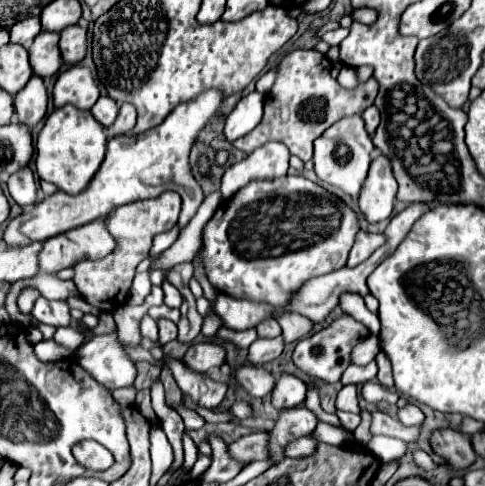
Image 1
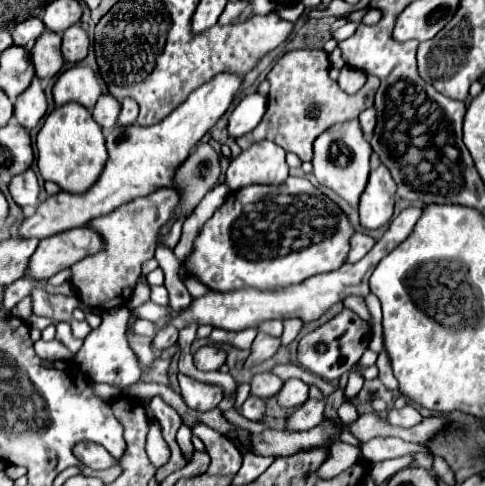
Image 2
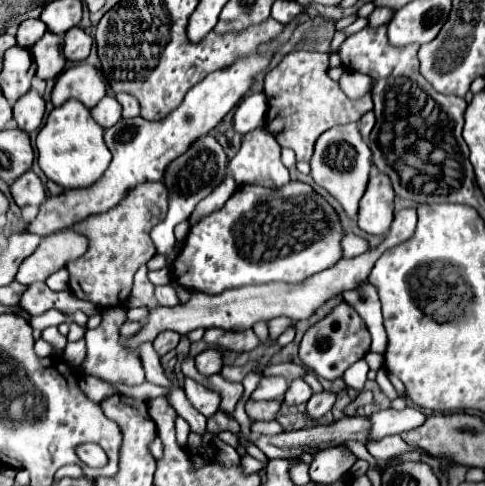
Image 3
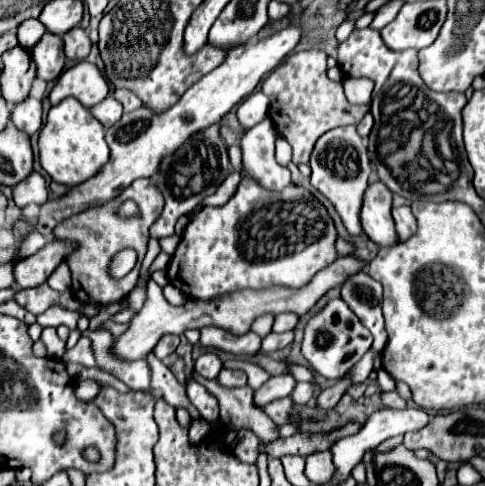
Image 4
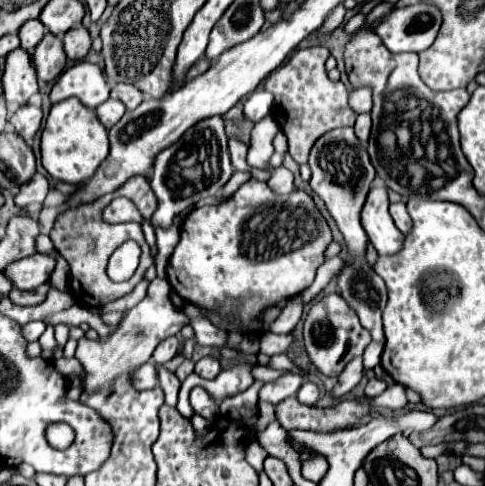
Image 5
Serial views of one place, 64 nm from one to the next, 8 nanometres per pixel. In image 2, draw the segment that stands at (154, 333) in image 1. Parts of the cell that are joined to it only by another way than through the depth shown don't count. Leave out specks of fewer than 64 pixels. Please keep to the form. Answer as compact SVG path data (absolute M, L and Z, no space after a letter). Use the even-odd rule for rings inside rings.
M136 320L136 322L132 324L132 332L134 332L134 334L140 334L140 336L152 338L156 330L152 328L152 322L150 322L150 320Z

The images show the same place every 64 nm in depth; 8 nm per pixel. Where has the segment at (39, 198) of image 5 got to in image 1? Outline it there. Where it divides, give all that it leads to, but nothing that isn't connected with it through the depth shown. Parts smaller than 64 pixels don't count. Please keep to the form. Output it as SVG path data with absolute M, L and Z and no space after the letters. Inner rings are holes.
M24 168L16 174L12 174L8 180L8 192L14 198L14 202L20 206L34 204L36 202L36 190L38 190L36 178L34 178L30 168Z

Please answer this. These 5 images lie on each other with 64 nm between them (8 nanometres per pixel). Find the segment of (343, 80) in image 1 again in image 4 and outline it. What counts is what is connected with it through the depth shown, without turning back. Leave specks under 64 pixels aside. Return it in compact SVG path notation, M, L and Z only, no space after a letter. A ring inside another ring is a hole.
M344 78L344 90L346 90L346 98L350 104L368 106L372 88L374 84L368 78Z

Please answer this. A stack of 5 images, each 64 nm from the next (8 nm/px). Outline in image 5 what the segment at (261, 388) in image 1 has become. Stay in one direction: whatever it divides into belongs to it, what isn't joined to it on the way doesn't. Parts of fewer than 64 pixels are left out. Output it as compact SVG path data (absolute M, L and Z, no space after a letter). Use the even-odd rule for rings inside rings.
M284 374L274 382L268 382L260 390L260 400L268 400L272 404L278 404L290 396L296 396L300 386L304 384L304 376L300 374Z

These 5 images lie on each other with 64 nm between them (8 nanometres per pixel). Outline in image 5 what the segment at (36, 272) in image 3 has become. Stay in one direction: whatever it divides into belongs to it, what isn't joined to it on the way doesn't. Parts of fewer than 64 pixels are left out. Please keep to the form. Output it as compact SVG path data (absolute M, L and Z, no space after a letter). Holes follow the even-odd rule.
M48 254L28 256L24 260L16 260L4 268L4 274L18 290L34 290L50 280L50 272L54 268L54 258Z

